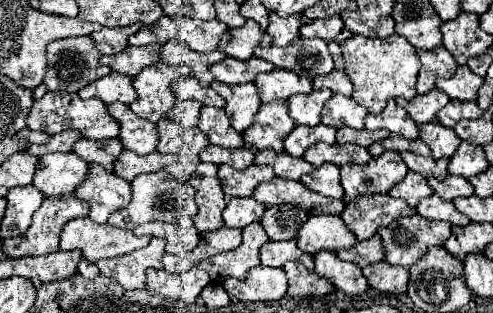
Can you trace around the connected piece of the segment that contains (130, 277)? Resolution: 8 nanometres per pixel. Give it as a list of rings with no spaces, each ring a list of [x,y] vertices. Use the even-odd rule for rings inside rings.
[[[154,237],[144,249],[114,259],[102,259],[96,265],[106,277],[118,281],[124,289],[138,289],[146,281],[146,269],[150,267],[162,269],[160,263],[162,255],[164,255],[164,239]]]

